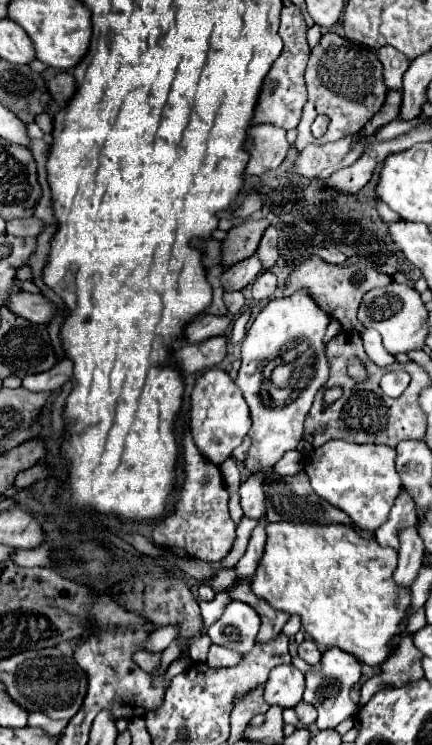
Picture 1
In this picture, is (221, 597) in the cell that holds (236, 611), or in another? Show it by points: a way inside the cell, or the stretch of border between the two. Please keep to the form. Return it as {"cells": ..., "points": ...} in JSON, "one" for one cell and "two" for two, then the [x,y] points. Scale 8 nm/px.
{"cells":"two","points":[[206,633],[207,629],[215,622],[215,619],[222,615],[224,608],[231,602],[231,599]]}

